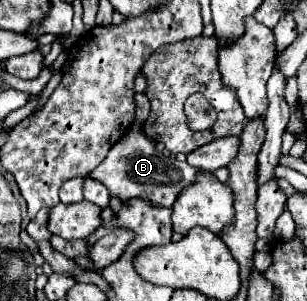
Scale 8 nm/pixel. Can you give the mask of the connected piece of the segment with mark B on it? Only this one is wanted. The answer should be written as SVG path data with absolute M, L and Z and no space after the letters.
M131 129L127 131L109 151L109 155L91 171L91 177L101 181L111 195L117 195L121 201L131 197L147 199L161 207L171 207L179 197L179 191L195 183L195 175L201 169L191 167L185 161L179 161L171 153L161 153L155 149L155 143L145 137L143 131Z

